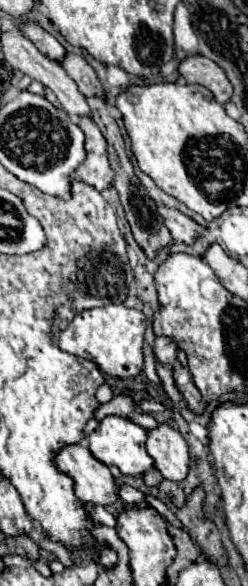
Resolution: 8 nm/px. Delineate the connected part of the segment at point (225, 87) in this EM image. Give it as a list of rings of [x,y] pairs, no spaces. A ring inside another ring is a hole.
[[[188,55],[186,59],[180,61],[178,73],[188,81],[196,85],[204,85],[214,93],[214,99],[224,105],[230,101],[232,85],[226,77],[226,73],[212,61],[206,59],[204,55]]]

